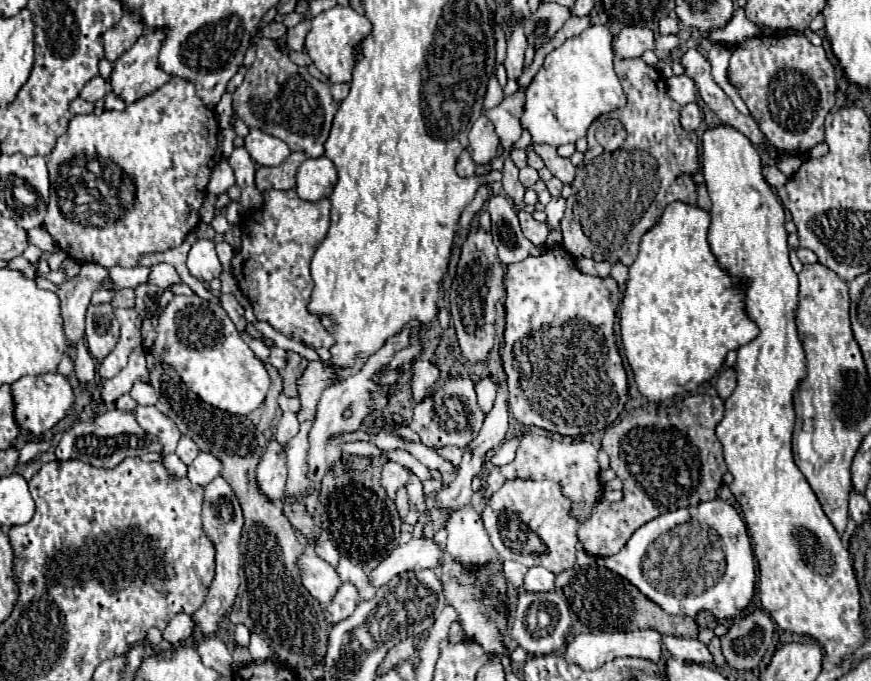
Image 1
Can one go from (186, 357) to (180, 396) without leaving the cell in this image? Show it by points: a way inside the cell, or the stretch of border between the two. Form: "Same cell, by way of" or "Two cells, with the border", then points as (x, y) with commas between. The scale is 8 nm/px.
Two cells, with the border (148, 369), (152, 369), (158, 361), (170, 364), (170, 367), (177, 372), (178, 377), (191, 392), (197, 394), (207, 404), (232, 414)

